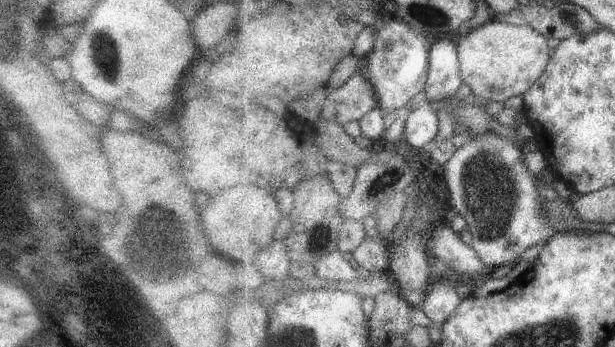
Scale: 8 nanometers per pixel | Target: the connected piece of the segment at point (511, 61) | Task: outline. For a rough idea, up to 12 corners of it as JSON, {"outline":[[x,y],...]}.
{"outline":[[493,18],[459,44],[474,96],[525,96],[552,62],[531,26]]}

